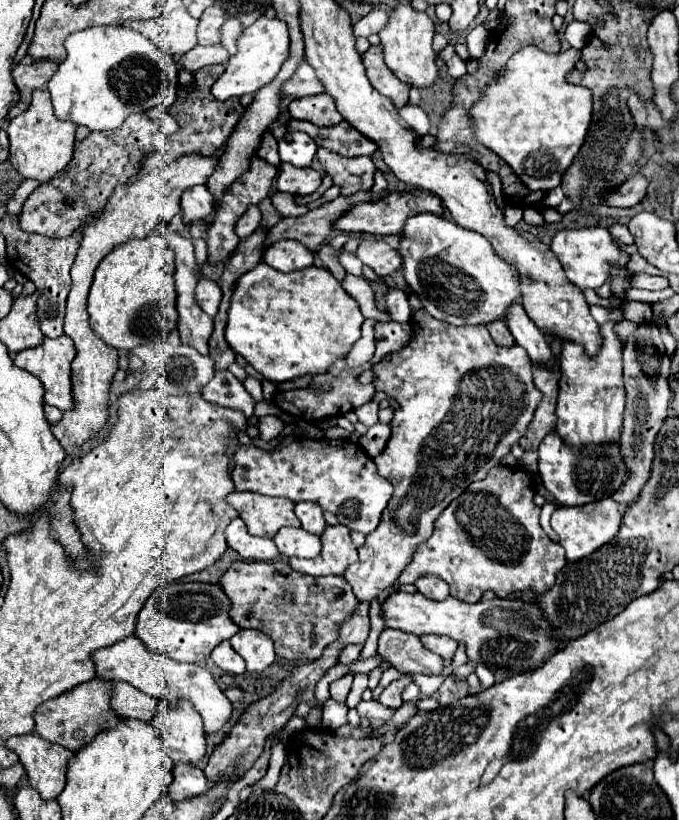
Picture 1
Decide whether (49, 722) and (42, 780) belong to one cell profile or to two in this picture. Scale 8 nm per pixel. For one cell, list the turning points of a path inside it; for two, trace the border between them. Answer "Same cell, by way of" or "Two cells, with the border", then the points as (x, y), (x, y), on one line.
Two cells, with the border (34, 732), (37, 732), (42, 739), (66, 747), (66, 749), (73, 751), (75, 754)

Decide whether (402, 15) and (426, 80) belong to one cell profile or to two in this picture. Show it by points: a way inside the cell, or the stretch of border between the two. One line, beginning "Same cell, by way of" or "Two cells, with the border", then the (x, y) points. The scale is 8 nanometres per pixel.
Same cell, by way of (412, 67)

